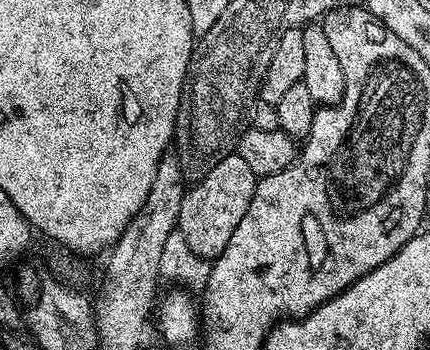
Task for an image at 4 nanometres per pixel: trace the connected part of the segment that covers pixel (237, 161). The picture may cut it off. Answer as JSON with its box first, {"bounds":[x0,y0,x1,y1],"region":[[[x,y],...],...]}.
{"bounds":[176,154,259,262],"region":[[[231,154],[216,162],[208,174],[193,181],[183,191],[176,231],[184,234],[184,242],[188,242],[192,254],[200,254],[200,258],[211,262],[224,254],[224,246],[228,246],[236,226],[240,226],[240,218],[248,214],[248,202],[252,202],[258,181],[259,177],[252,174],[244,158]]]}

